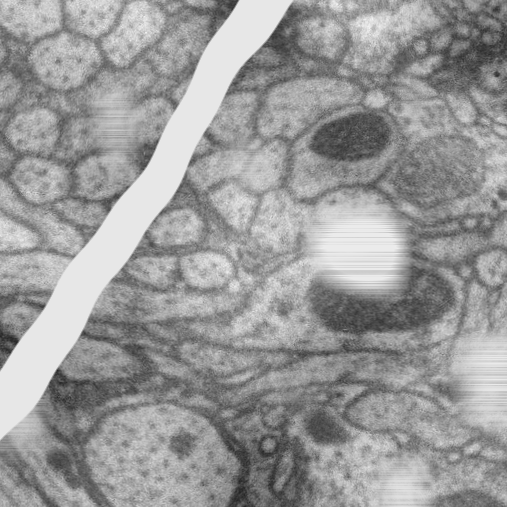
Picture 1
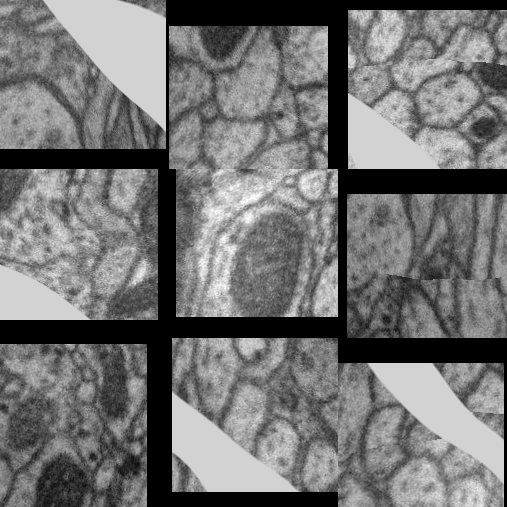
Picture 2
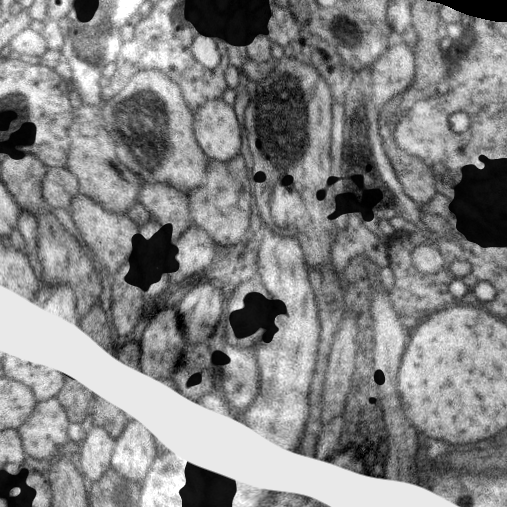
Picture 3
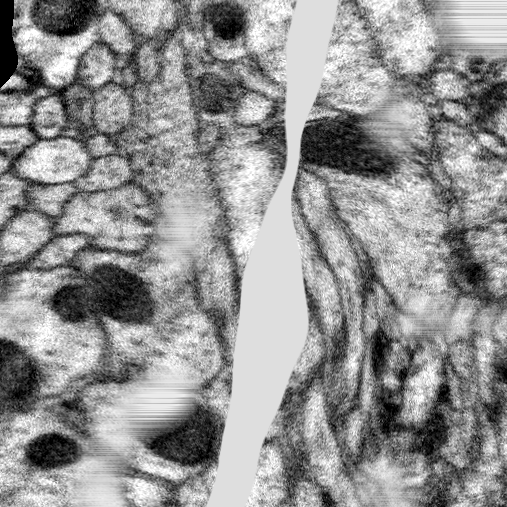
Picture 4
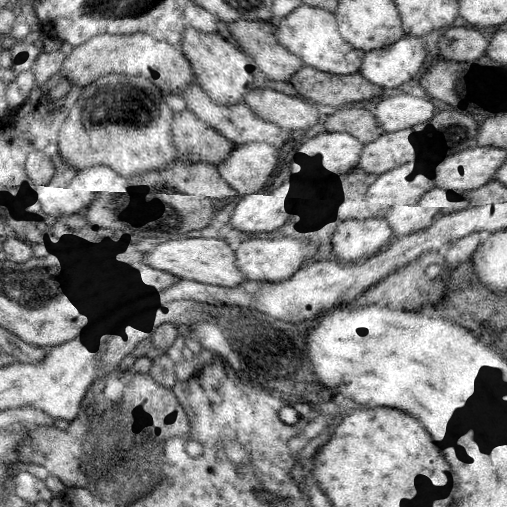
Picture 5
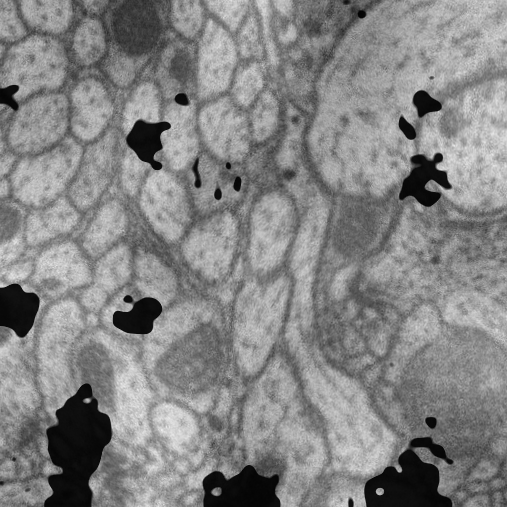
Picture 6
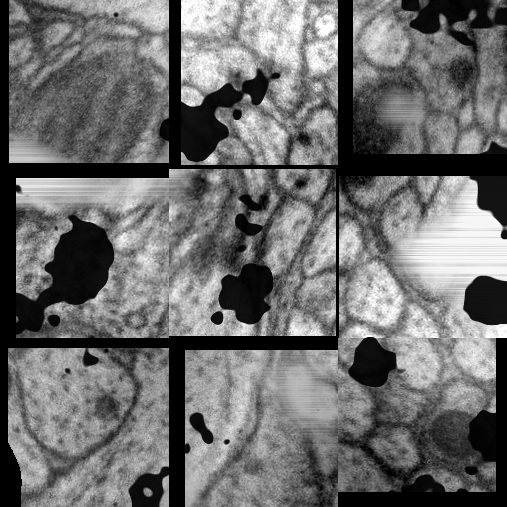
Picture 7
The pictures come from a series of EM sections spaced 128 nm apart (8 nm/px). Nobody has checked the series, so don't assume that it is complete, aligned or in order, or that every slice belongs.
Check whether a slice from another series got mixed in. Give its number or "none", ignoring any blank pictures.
4

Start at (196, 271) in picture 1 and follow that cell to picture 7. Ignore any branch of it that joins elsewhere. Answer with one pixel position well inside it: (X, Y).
(286, 233)

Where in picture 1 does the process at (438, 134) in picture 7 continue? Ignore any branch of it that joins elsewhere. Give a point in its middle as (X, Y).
(267, 168)

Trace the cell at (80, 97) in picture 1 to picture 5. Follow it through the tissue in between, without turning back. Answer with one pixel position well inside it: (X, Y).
(325, 89)

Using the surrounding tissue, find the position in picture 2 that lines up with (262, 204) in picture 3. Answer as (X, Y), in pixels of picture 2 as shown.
(285, 349)

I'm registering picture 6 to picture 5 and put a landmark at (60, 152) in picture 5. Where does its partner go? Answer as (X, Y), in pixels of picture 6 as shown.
(143, 445)

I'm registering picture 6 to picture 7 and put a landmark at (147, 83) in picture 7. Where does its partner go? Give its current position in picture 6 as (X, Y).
(406, 411)

